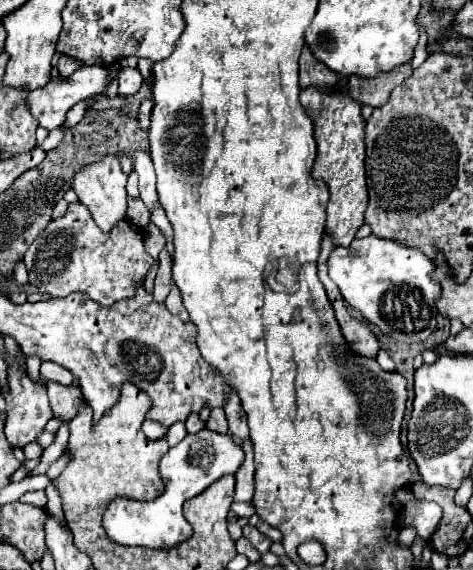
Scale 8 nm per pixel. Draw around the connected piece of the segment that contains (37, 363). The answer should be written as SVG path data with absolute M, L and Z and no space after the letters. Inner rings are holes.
M30 356L27 361L25 361L25 367L27 367L27 375L31 377L31 379L35 379L35 381L43 381L41 379L41 373L39 373L39 367L41 367L41 359L36 356Z

